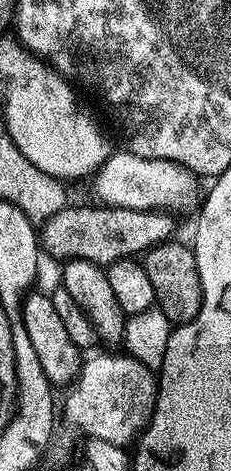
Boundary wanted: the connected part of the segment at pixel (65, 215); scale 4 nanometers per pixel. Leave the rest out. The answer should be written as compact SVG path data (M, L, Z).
M66 205L43 221L38 232L42 250L46 254L48 251L53 258L59 259L58 261L80 259L106 268L109 263L138 256L158 243L166 243L172 238L171 230L174 229L175 223L171 220L174 218L170 214L153 210L134 211L106 205L94 206Z

